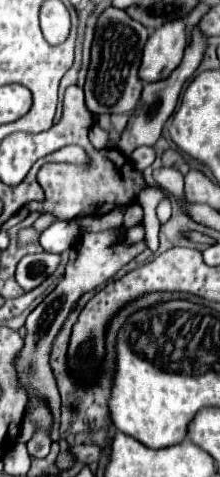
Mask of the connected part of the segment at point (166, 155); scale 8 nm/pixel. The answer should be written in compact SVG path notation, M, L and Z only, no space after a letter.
M166 149L164 153L162 153L162 165L164 167L174 167L174 169L178 169L182 175L186 175L188 173L188 163L182 159L182 155L178 153L178 151L174 151L174 149Z

